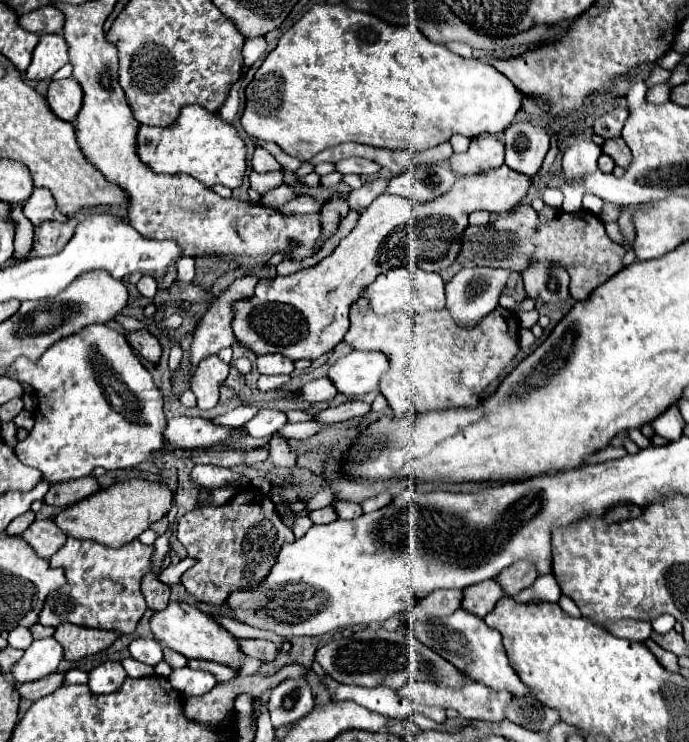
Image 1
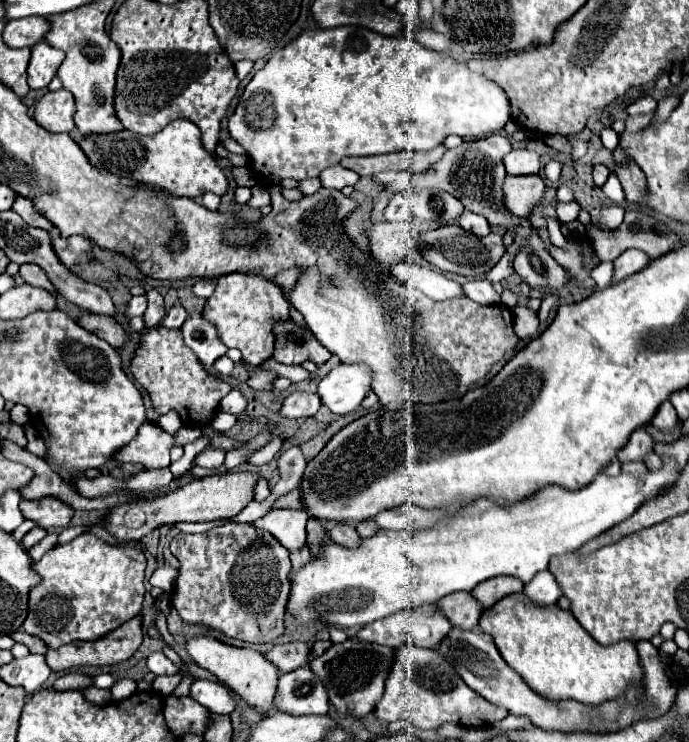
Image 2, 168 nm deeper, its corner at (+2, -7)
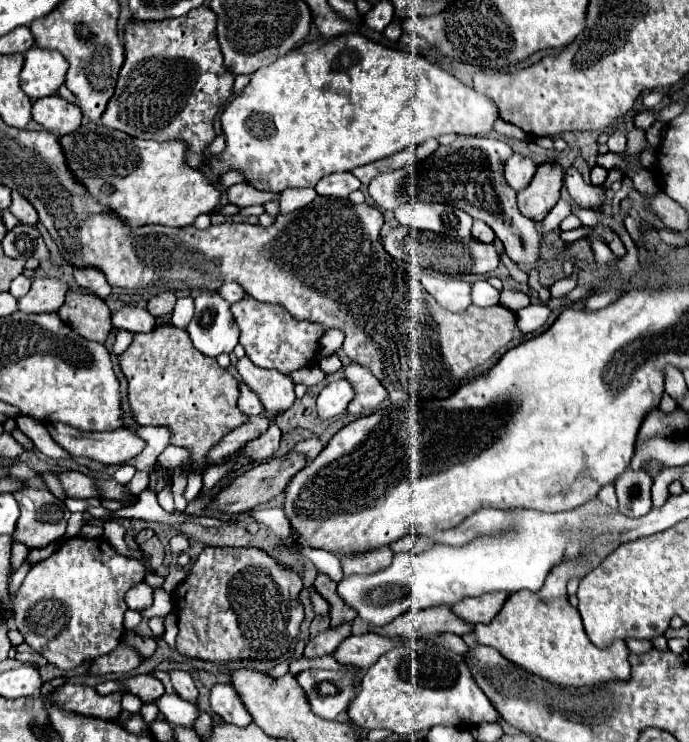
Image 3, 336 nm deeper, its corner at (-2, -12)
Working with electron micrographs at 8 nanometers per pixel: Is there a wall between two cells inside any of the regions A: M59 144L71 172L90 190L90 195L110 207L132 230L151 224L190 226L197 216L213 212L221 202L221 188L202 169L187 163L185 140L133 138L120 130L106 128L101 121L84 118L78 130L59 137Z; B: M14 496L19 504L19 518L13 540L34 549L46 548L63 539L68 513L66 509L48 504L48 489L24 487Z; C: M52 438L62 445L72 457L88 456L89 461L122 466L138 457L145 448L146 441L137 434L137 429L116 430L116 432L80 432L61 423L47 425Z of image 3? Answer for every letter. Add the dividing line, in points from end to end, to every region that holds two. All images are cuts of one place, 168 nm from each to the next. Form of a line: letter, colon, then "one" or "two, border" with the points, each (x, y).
A: one
B: one
C: one

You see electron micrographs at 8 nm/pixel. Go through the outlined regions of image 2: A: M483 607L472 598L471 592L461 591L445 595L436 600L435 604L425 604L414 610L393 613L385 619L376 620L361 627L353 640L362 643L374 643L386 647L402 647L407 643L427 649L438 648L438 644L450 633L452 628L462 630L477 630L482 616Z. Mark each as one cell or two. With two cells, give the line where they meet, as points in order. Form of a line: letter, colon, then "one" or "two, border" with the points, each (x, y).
A: two, border (435, 604), (437, 609), (453, 627)

